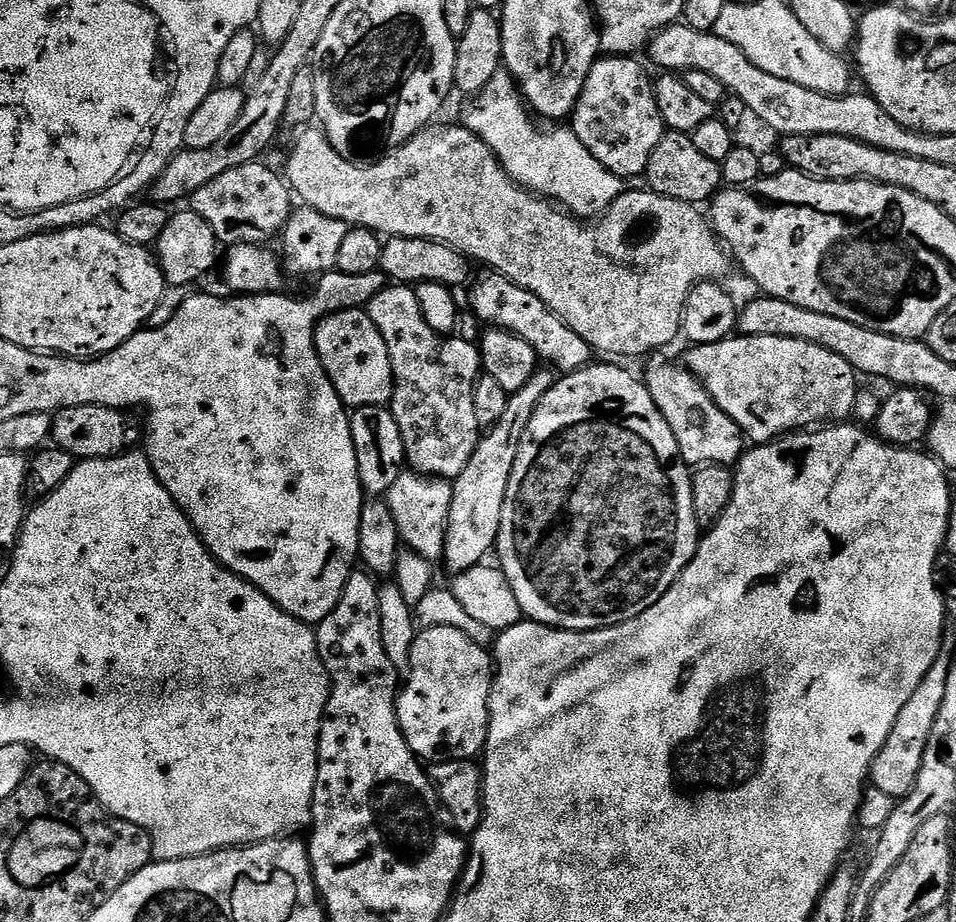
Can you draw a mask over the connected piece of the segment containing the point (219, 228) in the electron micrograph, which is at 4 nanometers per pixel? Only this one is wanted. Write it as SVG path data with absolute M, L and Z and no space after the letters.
M257 162L226 170L212 182L206 182L190 197L190 208L207 222L210 230L214 230L221 245L250 243L264 246L271 236L279 237L288 225L288 217L294 211L292 200L294 196L285 177L271 172L264 162Z

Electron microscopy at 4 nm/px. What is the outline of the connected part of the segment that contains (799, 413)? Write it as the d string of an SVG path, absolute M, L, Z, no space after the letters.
M736 334L722 342L697 344L687 350L689 352L682 357L684 367L689 368L699 378L702 386L710 394L710 398L714 398L714 402L718 402L720 409L726 414L730 414L730 418L734 418L734 422L738 422L738 426L744 431L745 437L753 445L770 444L772 441L793 432L812 430L817 426L827 426L833 422L844 422L853 415L855 396L858 391L858 384L856 384L858 373L852 369L850 362L846 362L846 358L838 358L838 354L834 354L830 350L822 350L822 346L814 346L814 342L802 342L798 338L766 338L765 336L741 336Z

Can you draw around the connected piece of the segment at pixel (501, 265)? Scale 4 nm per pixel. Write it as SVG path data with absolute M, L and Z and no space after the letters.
M456 123L457 125L439 124L424 128L417 136L410 137L406 143L400 145L399 148L392 149L391 152L379 157L375 162L357 162L342 158L342 154L338 154L338 150L334 150L334 146L328 141L323 131L301 131L297 135L301 136L297 138L296 145L293 146L292 153L288 156L287 183L299 199L300 196L304 199L301 201L307 207L318 210L330 218L338 218L349 226L368 228L371 232L384 238L401 236L402 238L439 240L450 245L455 252L461 252L462 255L471 258L475 263L477 260L478 263L484 264L480 266L487 266L489 269L501 272L508 280L513 280L518 286L530 290L530 294L538 294L538 298L542 298L542 302L546 302L548 309L554 314L558 314L558 318L562 318L562 322L566 322L566 326L570 326L570 330L574 330L574 334L582 334L582 338L586 338L586 342L592 349L597 353L605 352L608 355L605 357L608 358L644 356L647 352L656 352L659 348L666 347L675 336L681 335L680 323L686 306L686 298L694 285L700 283L701 280L719 281L724 278L720 276L727 274L728 264L730 265L729 253L720 237L716 235L709 217L705 213L703 216L700 213L703 211L697 205L678 202L674 198L660 196L651 190L643 190L644 192L625 190L603 214L585 222L583 219L569 214L553 201L529 192L520 184L515 184L498 162L496 155L490 150L490 146L486 146L486 142L482 142L482 138L478 138L469 128L465 128L459 123Z

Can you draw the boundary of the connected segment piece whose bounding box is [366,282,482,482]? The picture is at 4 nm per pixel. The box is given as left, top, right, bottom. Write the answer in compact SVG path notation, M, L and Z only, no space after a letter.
M389 283L369 300L366 311L370 322L374 322L382 338L386 338L386 350L390 350L392 377L396 379L390 409L401 430L407 467L421 476L455 481L462 470L466 470L466 462L470 462L482 435L480 423L474 415L474 390L482 375L479 347L455 335L440 335L432 330L423 317L415 287L406 284Z

